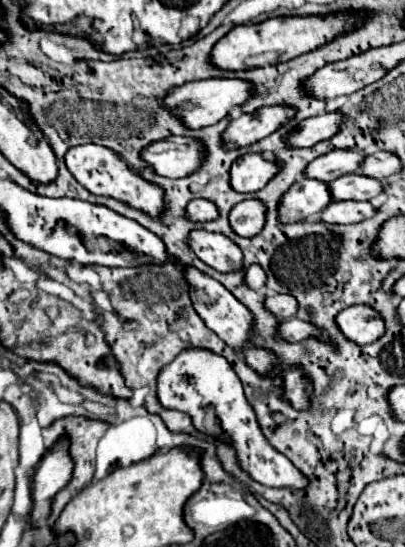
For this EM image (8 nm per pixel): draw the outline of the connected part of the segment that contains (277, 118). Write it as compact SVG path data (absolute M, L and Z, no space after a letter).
M271 105L261 107L255 113L239 115L231 121L231 125L225 131L225 145L251 145L261 141L263 137L271 135L285 123L289 123L295 117L295 107L291 105Z

